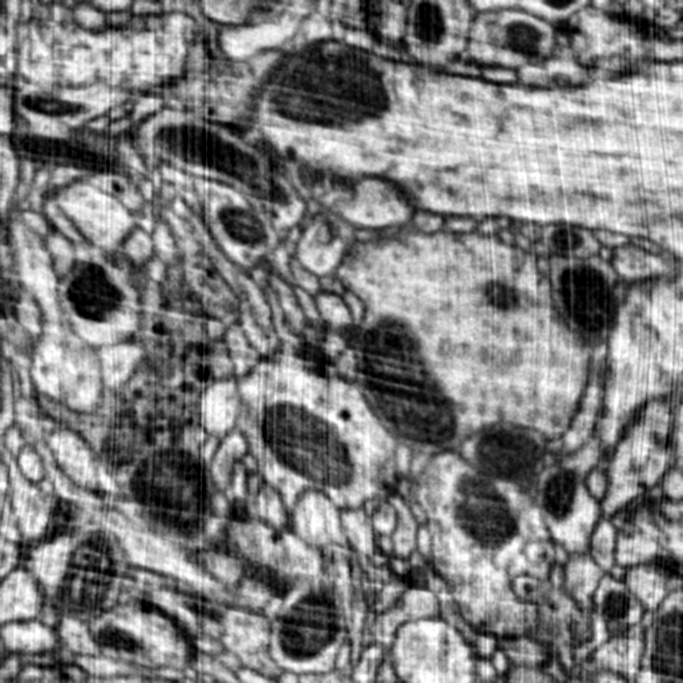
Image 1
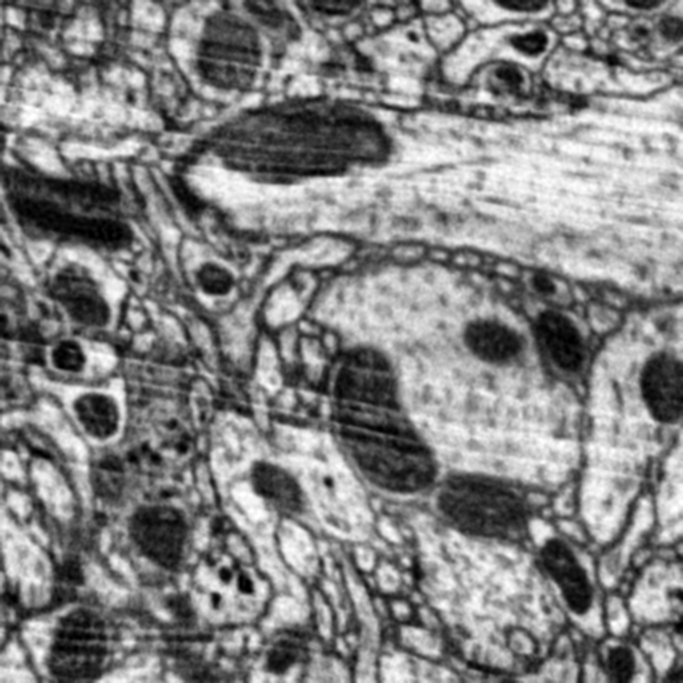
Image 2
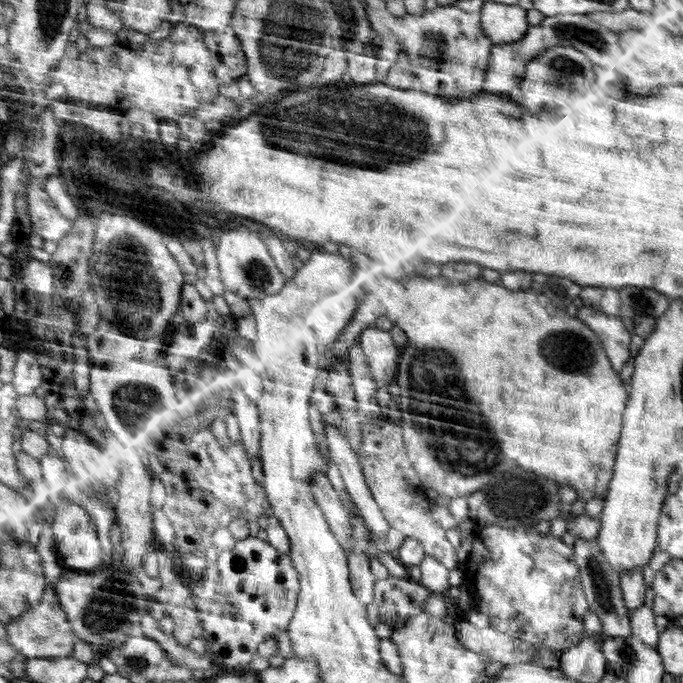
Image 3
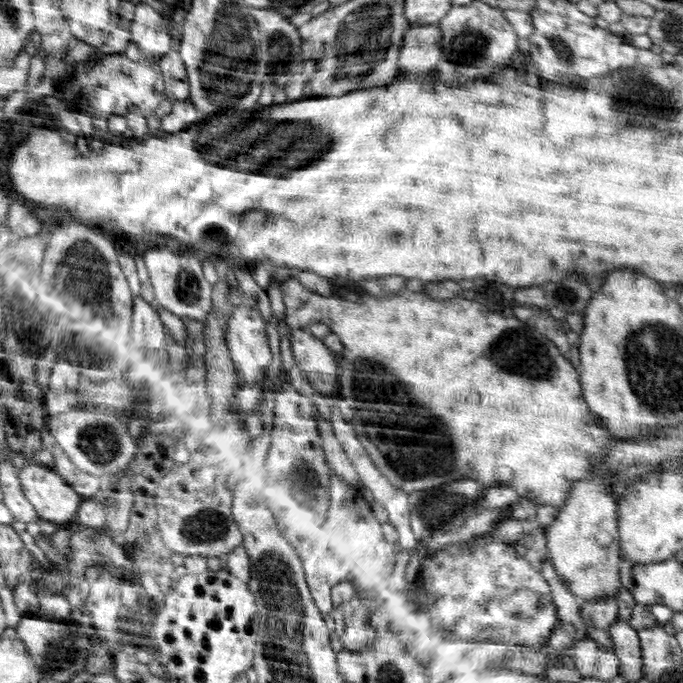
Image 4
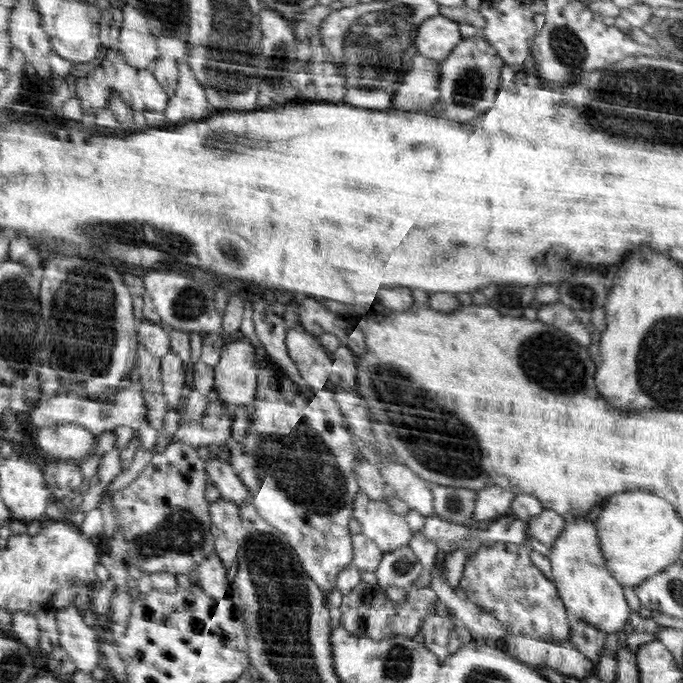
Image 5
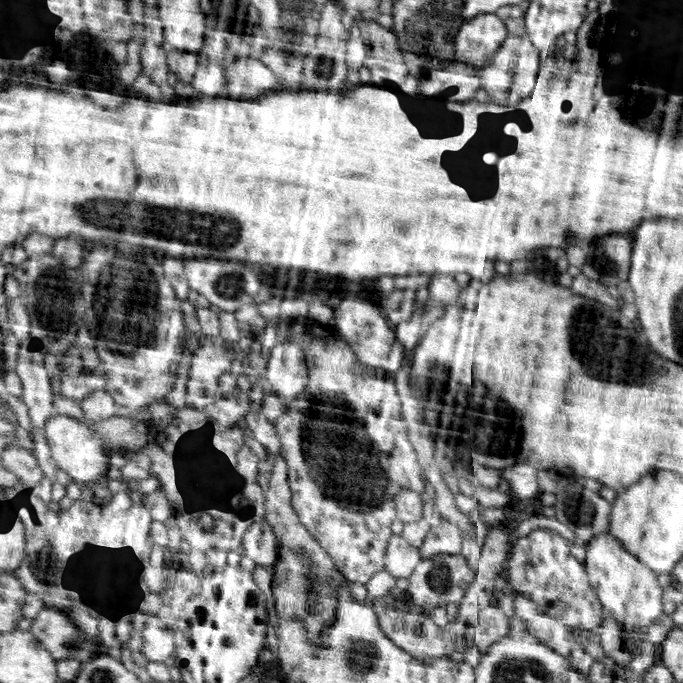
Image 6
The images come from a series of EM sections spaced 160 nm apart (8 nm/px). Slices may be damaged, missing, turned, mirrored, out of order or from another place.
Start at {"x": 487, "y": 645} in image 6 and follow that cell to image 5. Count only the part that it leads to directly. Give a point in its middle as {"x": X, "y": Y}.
{"x": 441, "y": 637}

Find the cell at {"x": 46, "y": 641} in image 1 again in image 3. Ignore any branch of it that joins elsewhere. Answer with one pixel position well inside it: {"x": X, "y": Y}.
{"x": 62, "y": 674}

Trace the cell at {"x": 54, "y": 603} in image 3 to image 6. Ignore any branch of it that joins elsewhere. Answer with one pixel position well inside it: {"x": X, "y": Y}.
{"x": 18, "y": 660}

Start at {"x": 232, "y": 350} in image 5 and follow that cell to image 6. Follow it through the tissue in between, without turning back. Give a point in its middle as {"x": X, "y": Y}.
{"x": 287, "y": 371}

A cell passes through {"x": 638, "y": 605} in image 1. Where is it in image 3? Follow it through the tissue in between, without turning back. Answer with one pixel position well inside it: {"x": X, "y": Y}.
{"x": 641, "y": 665}

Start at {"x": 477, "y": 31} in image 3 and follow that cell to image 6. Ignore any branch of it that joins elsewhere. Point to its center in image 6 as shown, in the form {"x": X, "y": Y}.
{"x": 427, "y": 23}

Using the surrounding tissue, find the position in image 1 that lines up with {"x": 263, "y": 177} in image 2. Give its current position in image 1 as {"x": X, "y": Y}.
{"x": 282, "y": 124}

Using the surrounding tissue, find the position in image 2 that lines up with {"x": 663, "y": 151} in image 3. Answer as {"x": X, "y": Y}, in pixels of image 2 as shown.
{"x": 589, "y": 152}

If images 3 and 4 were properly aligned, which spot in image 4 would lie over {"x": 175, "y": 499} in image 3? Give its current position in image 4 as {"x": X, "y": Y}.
{"x": 136, "y": 535}

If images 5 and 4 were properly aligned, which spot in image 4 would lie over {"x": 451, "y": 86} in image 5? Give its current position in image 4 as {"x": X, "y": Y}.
{"x": 440, "y": 54}

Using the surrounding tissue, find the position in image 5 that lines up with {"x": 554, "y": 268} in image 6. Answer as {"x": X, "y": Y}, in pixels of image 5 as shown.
{"x": 517, "y": 299}

